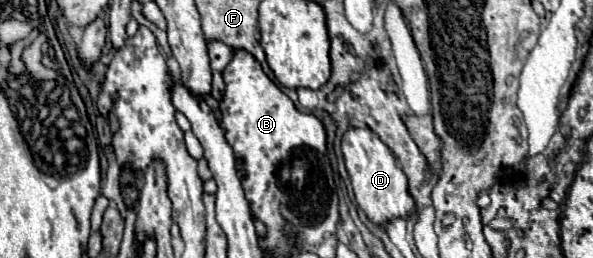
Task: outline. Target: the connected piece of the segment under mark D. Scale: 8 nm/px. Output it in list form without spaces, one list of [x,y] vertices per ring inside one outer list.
[[[348,128],[340,140],[340,148],[354,188],[354,198],[372,222],[382,226],[386,218],[404,218],[414,212],[414,200],[408,194],[406,176],[398,168],[390,148],[378,138],[376,132],[370,128]]]

